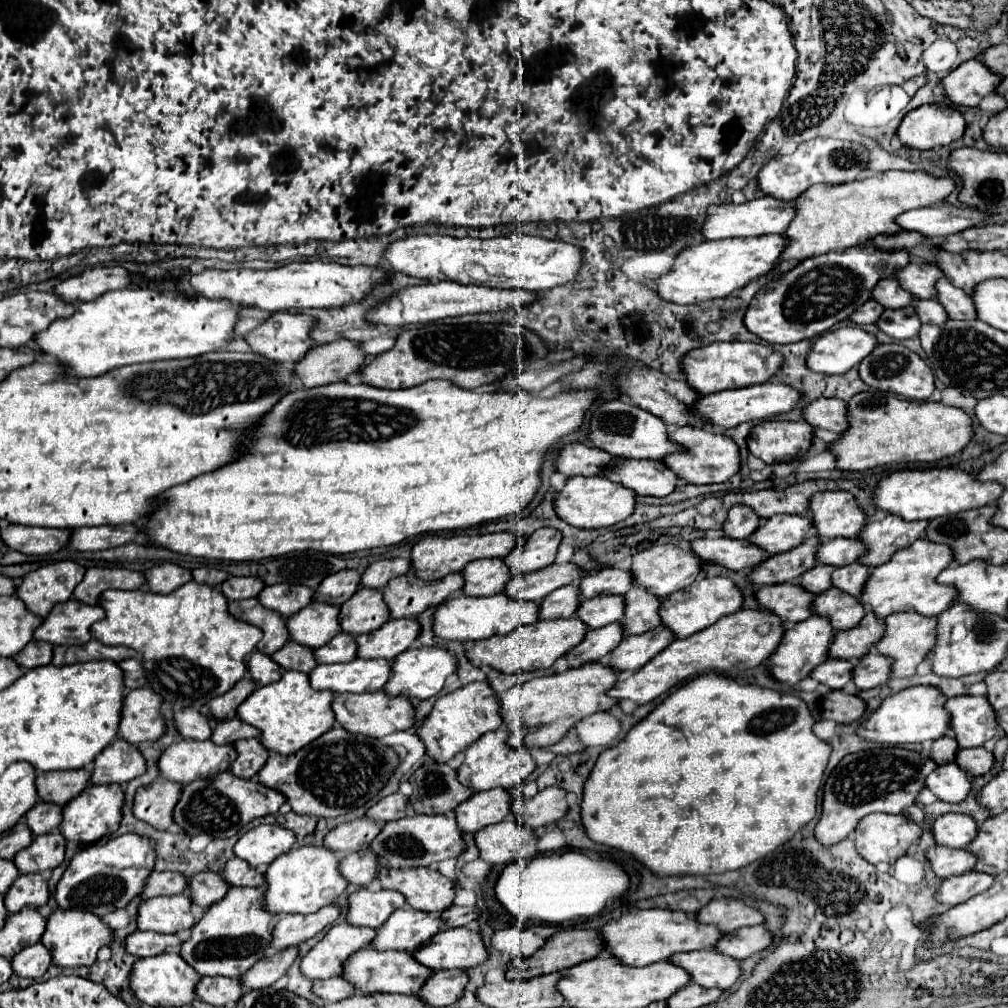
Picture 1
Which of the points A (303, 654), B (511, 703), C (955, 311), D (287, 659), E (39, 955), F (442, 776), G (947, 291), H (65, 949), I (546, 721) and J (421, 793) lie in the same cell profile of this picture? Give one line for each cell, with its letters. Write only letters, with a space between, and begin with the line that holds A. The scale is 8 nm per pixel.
A D
B I
C G
E
F J
H

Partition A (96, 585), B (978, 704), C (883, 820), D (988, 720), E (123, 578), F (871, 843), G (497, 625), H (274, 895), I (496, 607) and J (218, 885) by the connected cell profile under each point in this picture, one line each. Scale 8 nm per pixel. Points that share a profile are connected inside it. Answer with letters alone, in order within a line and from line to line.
A E
B D
C F
G I
H
J

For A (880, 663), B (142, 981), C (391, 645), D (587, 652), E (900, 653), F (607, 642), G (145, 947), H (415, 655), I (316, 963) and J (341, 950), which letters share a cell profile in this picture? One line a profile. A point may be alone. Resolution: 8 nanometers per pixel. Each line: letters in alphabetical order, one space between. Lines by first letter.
A
B
C
D F
E
G
H
I J

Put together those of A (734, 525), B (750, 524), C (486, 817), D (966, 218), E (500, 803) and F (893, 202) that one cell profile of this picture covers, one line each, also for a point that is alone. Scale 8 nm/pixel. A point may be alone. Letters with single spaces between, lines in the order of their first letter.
A B
C E
D
F

